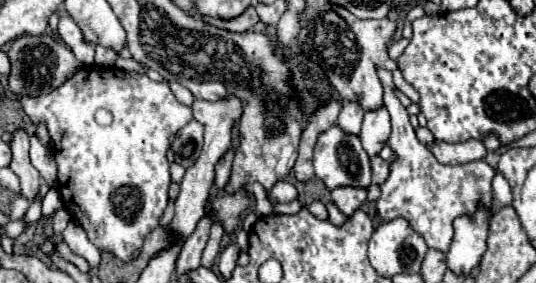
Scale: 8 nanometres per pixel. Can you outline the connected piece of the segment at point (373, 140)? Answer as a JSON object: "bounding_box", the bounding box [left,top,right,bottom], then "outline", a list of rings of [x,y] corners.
{"bounding_box":[360,105,390,157],"outline":[[[382,105],[378,109],[366,111],[364,123],[362,123],[362,131],[360,131],[360,139],[362,139],[362,145],[364,145],[366,153],[370,157],[378,155],[382,151],[382,147],[386,145],[388,137],[390,137],[390,115],[388,115],[388,109]]]}

